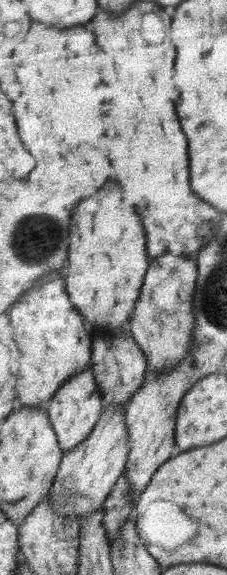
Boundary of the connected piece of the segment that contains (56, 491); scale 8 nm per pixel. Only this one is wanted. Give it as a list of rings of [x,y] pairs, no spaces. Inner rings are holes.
[[[126,407],[105,409],[97,426],[90,433],[90,438],[78,444],[74,450],[65,451],[50,492],[54,499],[54,509],[62,515],[78,515],[83,525],[94,511],[104,506],[118,480],[125,474],[129,458],[130,433],[129,424],[126,423]]]

